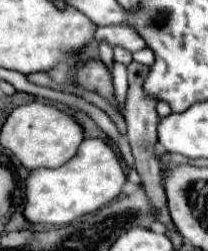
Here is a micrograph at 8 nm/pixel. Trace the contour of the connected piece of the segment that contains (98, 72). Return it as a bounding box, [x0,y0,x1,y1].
[74,61,114,103]

